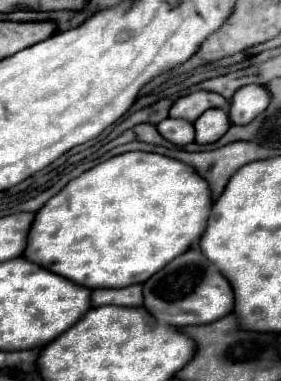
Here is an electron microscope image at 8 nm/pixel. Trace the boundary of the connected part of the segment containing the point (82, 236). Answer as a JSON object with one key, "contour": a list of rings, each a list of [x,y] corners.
{"contour":[[[126,152],[70,180],[36,212],[24,256],[80,286],[130,286],[134,282],[146,282],[150,274],[162,270],[166,262],[172,262],[200,240],[210,214],[210,184],[186,162],[154,152]]]}

